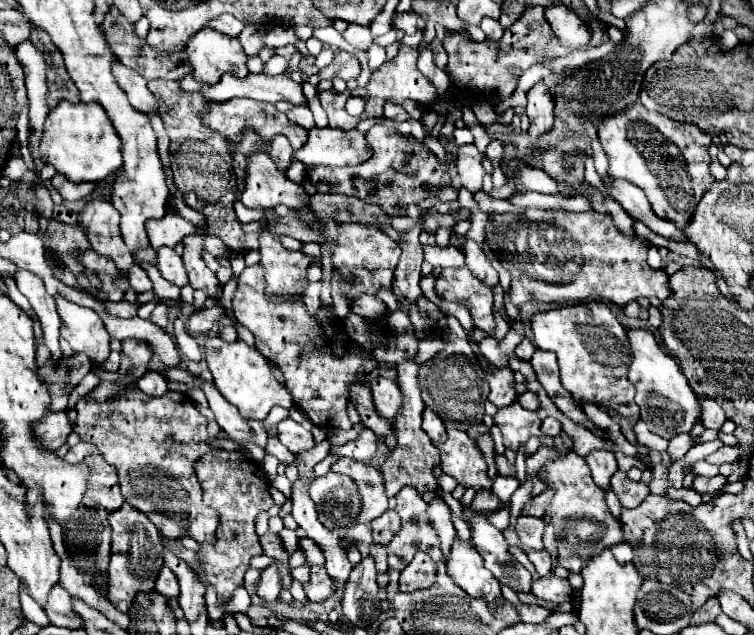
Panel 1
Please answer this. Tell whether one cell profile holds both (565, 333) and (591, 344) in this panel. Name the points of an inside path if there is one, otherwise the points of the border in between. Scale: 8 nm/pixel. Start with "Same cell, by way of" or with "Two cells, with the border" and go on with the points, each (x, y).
Same cell, by way of (578, 337)

